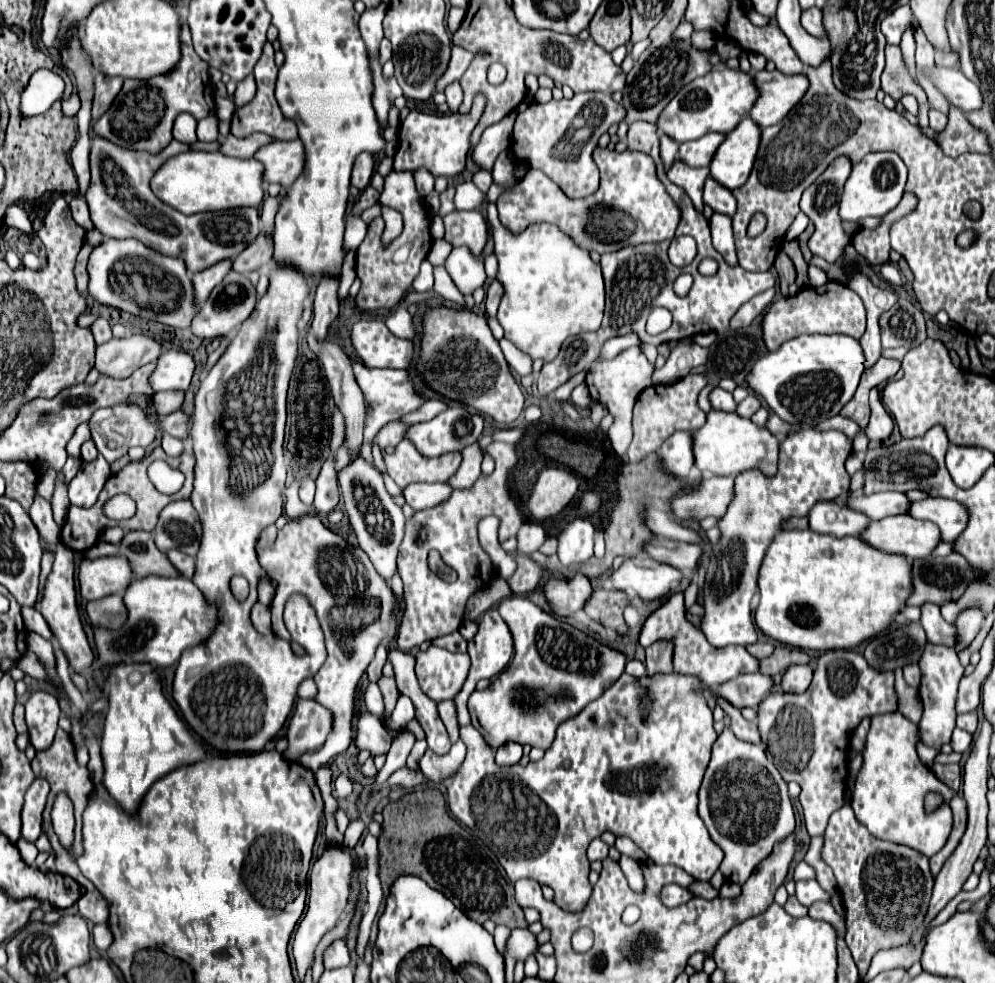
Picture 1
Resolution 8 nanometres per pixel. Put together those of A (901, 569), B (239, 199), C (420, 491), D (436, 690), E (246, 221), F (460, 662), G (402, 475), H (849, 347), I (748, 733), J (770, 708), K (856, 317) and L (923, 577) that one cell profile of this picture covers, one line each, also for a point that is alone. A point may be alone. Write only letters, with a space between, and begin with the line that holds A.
A
B
C
D F
E
G
H
I
J
K
L

